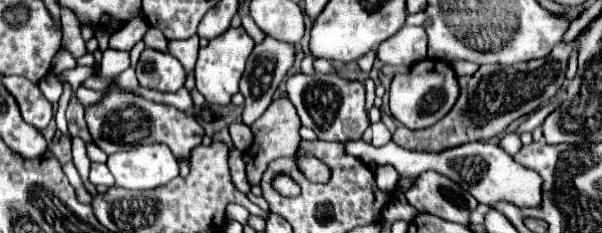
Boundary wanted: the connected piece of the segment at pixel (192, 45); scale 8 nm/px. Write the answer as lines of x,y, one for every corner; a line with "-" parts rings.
194,34
192,38
188,38
188,40
176,40
176,42
170,42
170,54
174,56
174,58
178,58
180,60
180,64
184,66
184,70
186,70
186,76
194,70
194,66
196,66
196,58
198,58
198,34

